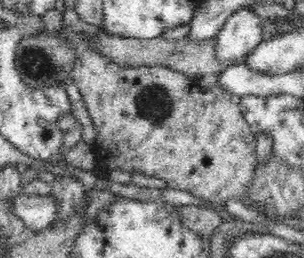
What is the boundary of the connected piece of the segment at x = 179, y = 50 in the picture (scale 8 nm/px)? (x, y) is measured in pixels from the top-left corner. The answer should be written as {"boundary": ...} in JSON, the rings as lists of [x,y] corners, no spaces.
{"boundary":[[[101,28],[99,31],[101,31],[100,35],[102,35],[104,40],[100,51],[104,52],[104,55],[109,56],[111,60],[115,60],[122,65],[138,67],[139,65],[161,64],[190,75],[214,75],[214,73],[222,73],[224,69],[228,69],[232,65],[244,64],[244,61],[246,61],[246,56],[242,56],[229,62],[220,62],[216,58],[216,38],[192,40],[188,36],[179,39],[166,39],[158,36],[154,39],[132,39],[108,35]]]}

